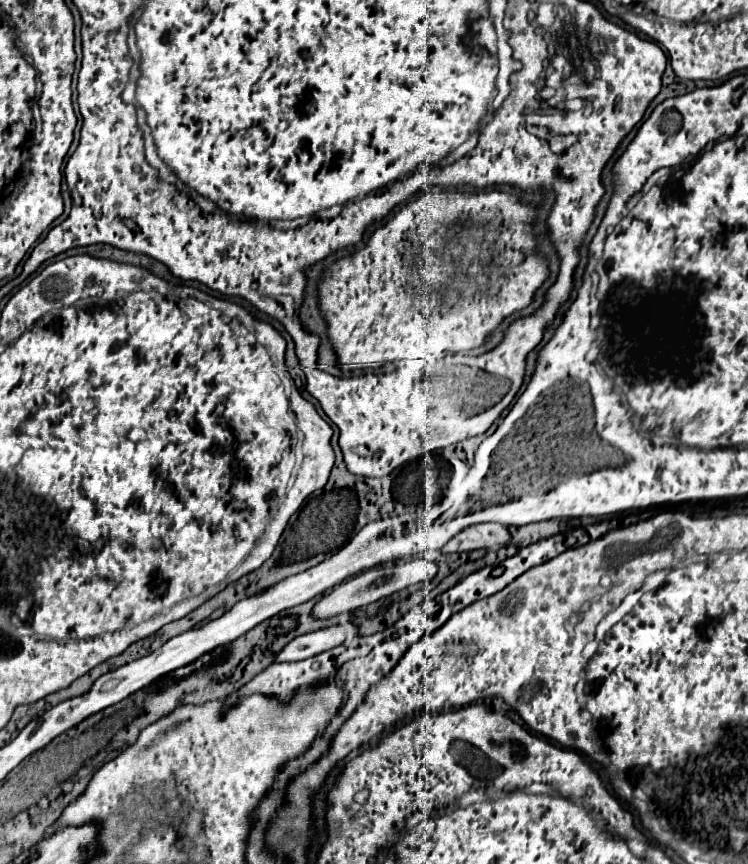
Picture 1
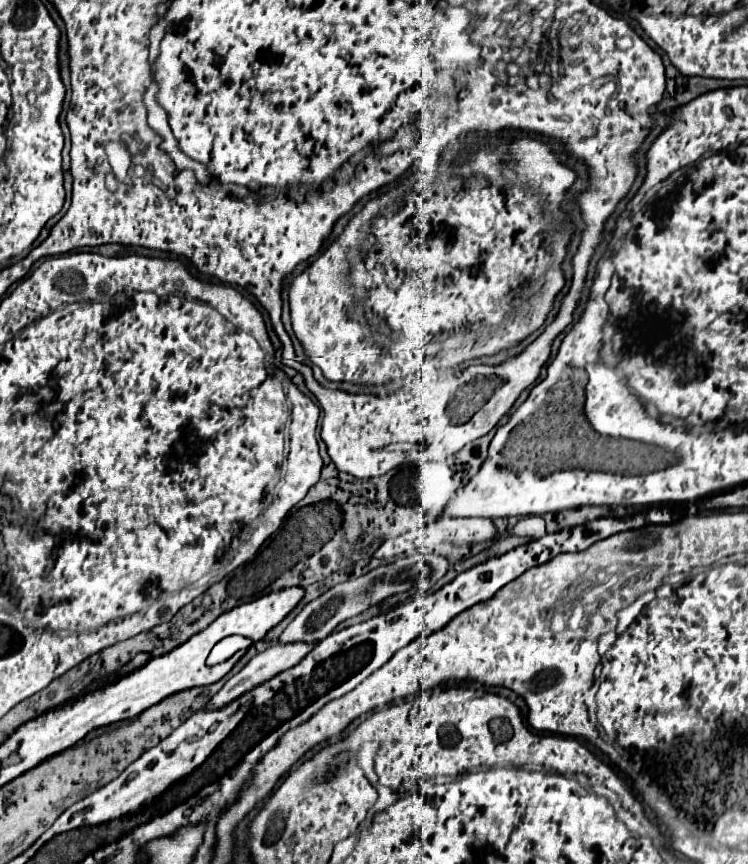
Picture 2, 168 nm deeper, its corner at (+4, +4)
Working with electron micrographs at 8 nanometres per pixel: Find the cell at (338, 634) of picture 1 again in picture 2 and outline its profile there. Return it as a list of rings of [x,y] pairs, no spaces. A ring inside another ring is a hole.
[[[276,643],[268,647],[266,651],[258,653],[250,663],[236,673],[228,683],[210,699],[208,707],[220,707],[220,703],[228,703],[228,699],[236,699],[236,695],[242,695],[242,691],[250,691],[250,687],[256,687],[260,679],[268,679],[272,675],[278,675],[280,671],[286,671],[288,667],[294,667],[312,651],[316,643]]]

